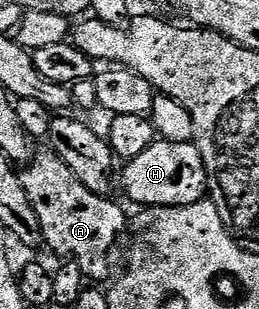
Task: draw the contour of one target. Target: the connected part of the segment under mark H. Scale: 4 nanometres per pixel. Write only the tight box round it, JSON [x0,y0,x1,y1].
[124,138,210,210]

